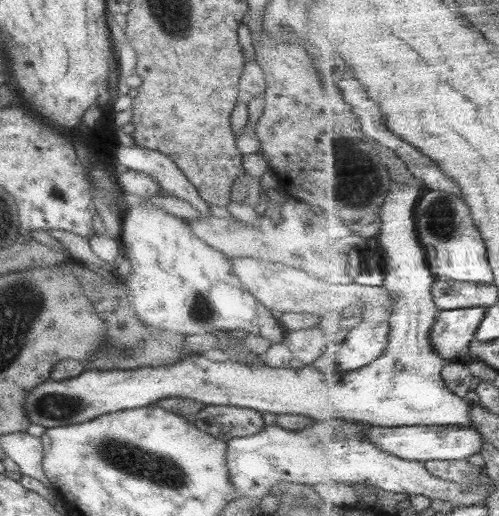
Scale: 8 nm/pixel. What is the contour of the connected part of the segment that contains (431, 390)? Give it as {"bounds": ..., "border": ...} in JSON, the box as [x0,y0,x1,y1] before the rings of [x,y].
{"bounds":[23,182,471,427],"border":[[[421,182],[418,184],[391,185],[382,215],[382,230],[376,237],[383,249],[381,270],[385,279],[384,289],[390,293],[392,299],[392,318],[390,318],[390,335],[388,347],[384,355],[370,365],[354,371],[320,371],[315,367],[294,364],[288,368],[275,368],[264,366],[246,366],[240,361],[228,359],[225,362],[208,360],[205,354],[192,354],[187,360],[176,363],[156,366],[141,367],[131,370],[97,370],[85,369],[70,379],[56,381],[46,379],[44,383],[34,387],[24,401],[23,409],[28,422],[41,427],[59,427],[73,425],[74,423],[88,422],[97,416],[122,411],[122,409],[135,409],[147,407],[160,399],[168,397],[187,398],[189,401],[207,405],[230,405],[234,408],[248,408],[260,413],[304,415],[313,421],[346,419],[362,424],[381,427],[414,427],[414,426],[440,426],[440,427],[471,427],[471,408],[463,396],[456,395],[444,381],[442,370],[448,363],[444,360],[434,344],[431,335],[437,315],[441,312],[436,305],[433,295],[433,285],[436,275],[429,267],[427,252],[419,239],[415,209],[418,205]]]}

